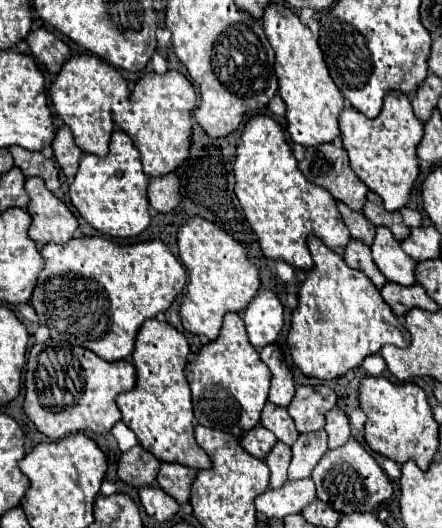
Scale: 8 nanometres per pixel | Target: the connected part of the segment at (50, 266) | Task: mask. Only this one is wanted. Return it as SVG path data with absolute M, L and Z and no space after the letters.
M83 237L67 243L47 243L41 249L41 255L45 259L45 267L31 297L31 305L35 307L41 325L49 327L53 339L85 347L105 361L121 361L131 357L135 337L143 321L167 311L187 283L185 267L159 239L119 245L105 237Z

